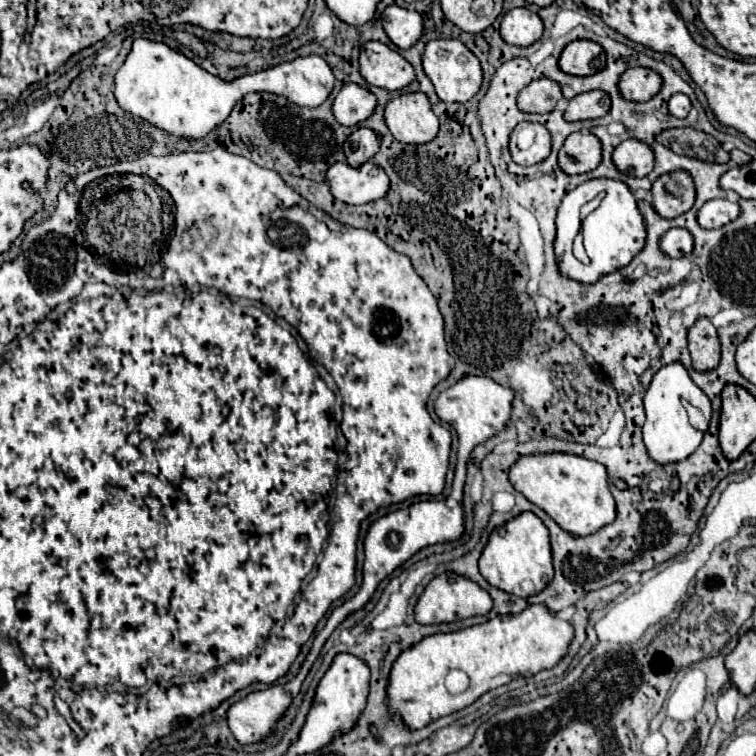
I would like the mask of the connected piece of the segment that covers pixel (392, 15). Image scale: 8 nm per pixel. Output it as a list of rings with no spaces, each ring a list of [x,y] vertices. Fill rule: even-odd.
[[[387,6],[381,14],[385,34],[397,48],[413,46],[423,32],[423,20],[419,12],[401,6]]]

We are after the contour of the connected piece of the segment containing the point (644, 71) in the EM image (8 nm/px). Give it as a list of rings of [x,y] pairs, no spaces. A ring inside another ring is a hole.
[[[629,68],[619,78],[619,92],[625,100],[647,102],[661,90],[661,78],[649,68]]]

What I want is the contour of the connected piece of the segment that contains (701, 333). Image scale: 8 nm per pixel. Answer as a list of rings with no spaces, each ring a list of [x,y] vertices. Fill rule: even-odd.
[[[699,318],[693,328],[689,328],[689,352],[693,358],[695,370],[711,370],[719,364],[721,350],[719,350],[719,338],[717,330],[707,318]]]

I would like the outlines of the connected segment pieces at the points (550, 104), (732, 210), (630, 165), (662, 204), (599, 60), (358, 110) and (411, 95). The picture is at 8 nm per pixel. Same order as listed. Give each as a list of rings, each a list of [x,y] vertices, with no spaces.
[[[549,78],[533,80],[529,86],[525,86],[517,96],[517,108],[521,112],[537,112],[545,114],[551,112],[561,98],[561,88],[557,82]]]
[[[709,200],[697,214],[701,228],[721,228],[739,216],[739,204],[729,200]]]
[[[623,140],[613,152],[613,164],[629,176],[647,176],[653,170],[653,150],[639,140]]]
[[[669,172],[659,176],[653,186],[653,210],[663,218],[677,218],[695,202],[695,186],[687,172]]]
[[[575,40],[567,44],[559,58],[559,68],[573,76],[591,76],[605,68],[605,52],[591,40]]]
[[[347,84],[339,90],[333,102],[335,120],[343,126],[355,126],[357,122],[369,118],[375,110],[377,98],[371,90],[359,84]]]
[[[407,92],[385,106],[385,122],[403,144],[425,144],[437,136],[439,120],[423,92]]]

